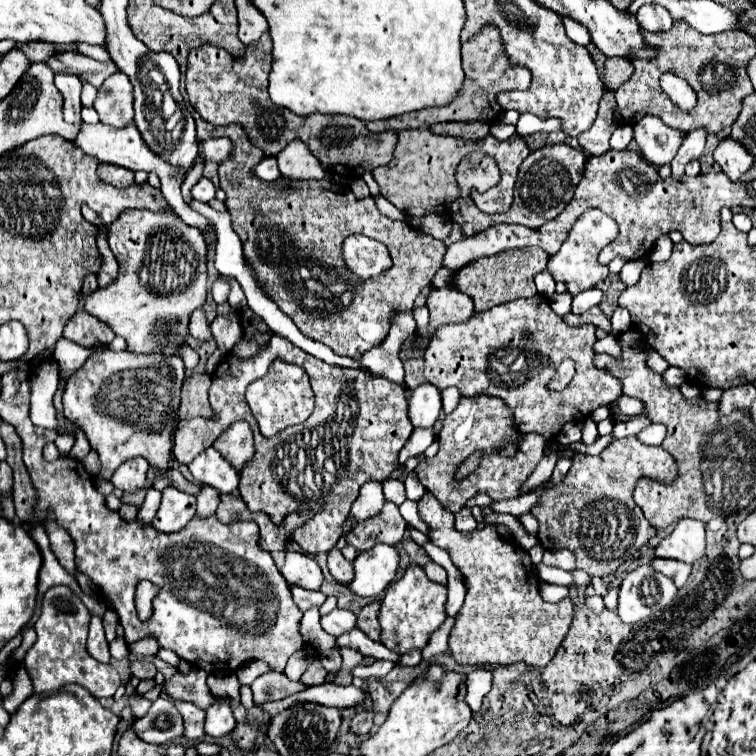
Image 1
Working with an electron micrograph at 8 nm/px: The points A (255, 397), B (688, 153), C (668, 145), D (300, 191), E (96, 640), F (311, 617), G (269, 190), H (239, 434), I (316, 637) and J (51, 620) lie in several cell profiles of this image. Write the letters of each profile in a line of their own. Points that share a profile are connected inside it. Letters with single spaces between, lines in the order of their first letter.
A
B
C
D G
E
F I
H
J

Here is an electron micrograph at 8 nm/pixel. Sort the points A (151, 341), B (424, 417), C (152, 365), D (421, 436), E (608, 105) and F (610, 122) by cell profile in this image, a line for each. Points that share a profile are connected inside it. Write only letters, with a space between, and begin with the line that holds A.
A
B
C
D
E F

